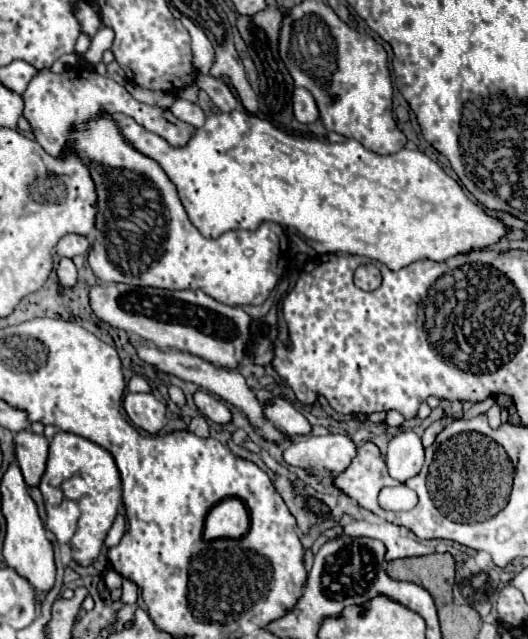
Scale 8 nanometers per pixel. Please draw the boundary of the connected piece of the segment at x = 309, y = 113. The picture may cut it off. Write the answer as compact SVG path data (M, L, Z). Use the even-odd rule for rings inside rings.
M294 89L292 109L294 109L294 117L300 123L314 123L320 117L318 107L316 107L316 101L312 99L312 95L306 89Z

